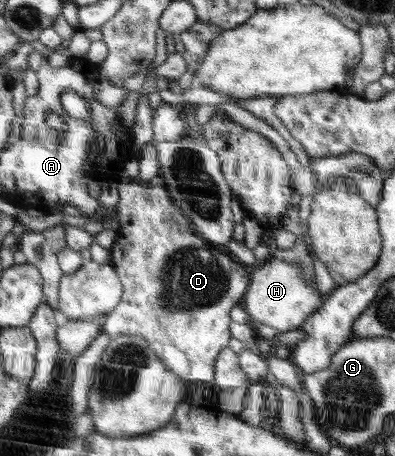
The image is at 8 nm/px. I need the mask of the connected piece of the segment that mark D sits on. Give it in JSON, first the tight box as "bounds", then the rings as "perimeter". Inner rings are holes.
{"bounds":[101,174,250,392],"perimeter":[[[160,174],[148,180],[146,183],[148,186],[143,186],[143,182],[144,181],[137,176],[127,179],[122,178],[118,183],[120,202],[118,202],[116,207],[119,218],[119,228],[116,230],[116,241],[110,249],[110,262],[118,278],[121,280],[123,293],[121,294],[121,299],[118,301],[118,304],[108,314],[104,315],[101,328],[102,332],[110,336],[111,339],[120,335],[138,335],[145,338],[146,342],[151,346],[151,349],[156,353],[156,356],[166,365],[166,368],[168,368],[170,372],[177,374],[183,380],[185,384],[183,391],[187,392],[191,382],[205,383],[214,380],[217,356],[224,347],[228,346],[228,342],[230,342],[230,338],[232,338],[230,327],[228,326],[231,321],[231,310],[236,305],[242,305],[247,288],[249,287],[250,273],[246,266],[237,263],[232,257],[230,258],[226,256],[226,254],[220,253],[215,244],[211,244],[196,233],[191,221],[173,204],[172,198],[168,195],[168,191],[166,191],[164,181],[162,181]]]}

